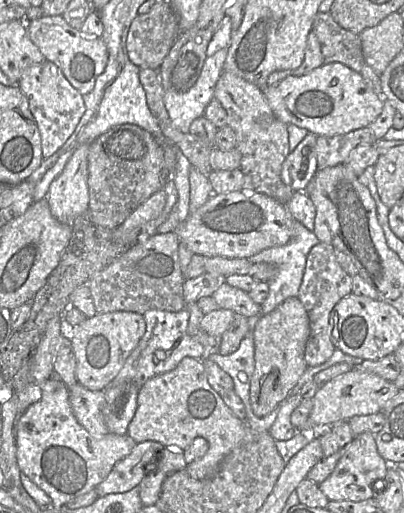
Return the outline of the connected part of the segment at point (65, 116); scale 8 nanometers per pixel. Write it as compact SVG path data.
M46 60L26 69L17 85L27 97L38 126L43 159L48 158L65 144L85 113L83 96L70 84L57 65Z

